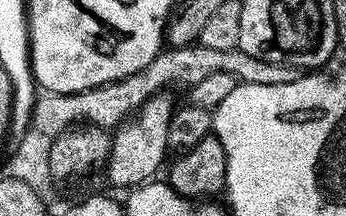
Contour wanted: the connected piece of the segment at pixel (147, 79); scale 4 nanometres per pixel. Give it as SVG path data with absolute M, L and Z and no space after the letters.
M186 44L180 48L164 47L162 52L145 66L145 70L137 70L137 74L129 74L129 78L121 78L117 82L102 84L89 90L61 94L52 92L43 94L35 101L35 111L31 113L34 131L44 132L47 138L59 136L69 128L82 124L92 124L98 128L114 130L120 124L130 121L143 105L154 96L166 93L174 84L190 86L201 82L208 74L233 74L240 84L253 86L281 86L285 82L293 82L300 76L300 69L288 64L265 62L261 58L253 58L253 54L245 54L239 47L233 50L212 50L209 46Z

